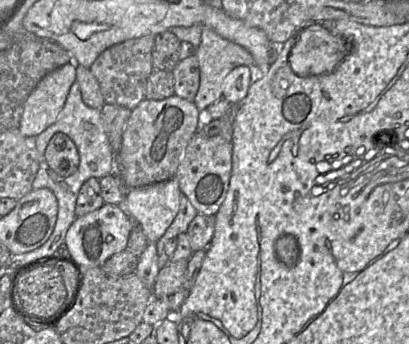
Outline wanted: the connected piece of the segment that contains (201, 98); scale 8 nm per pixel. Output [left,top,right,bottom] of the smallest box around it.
[170,24,252,112]

